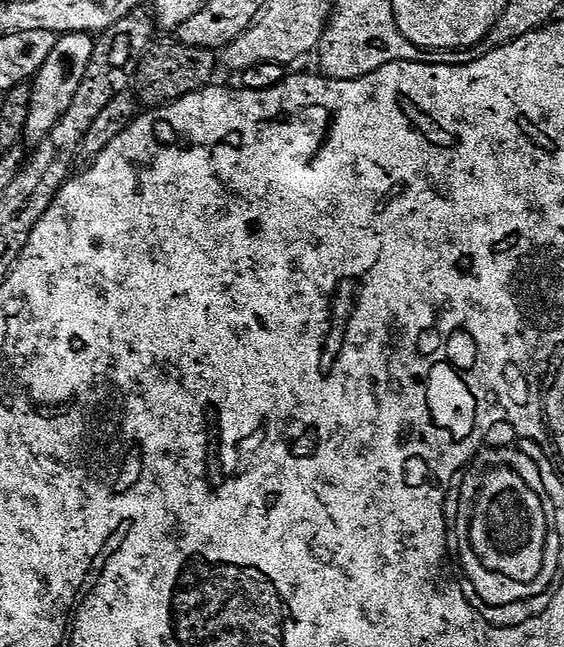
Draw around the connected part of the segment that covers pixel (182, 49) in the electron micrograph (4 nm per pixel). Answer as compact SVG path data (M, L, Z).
M179 42L150 44L140 55L134 75L137 103L154 110L164 107L192 92L200 91L213 83L214 70L218 68L217 55L207 48L186 47Z

